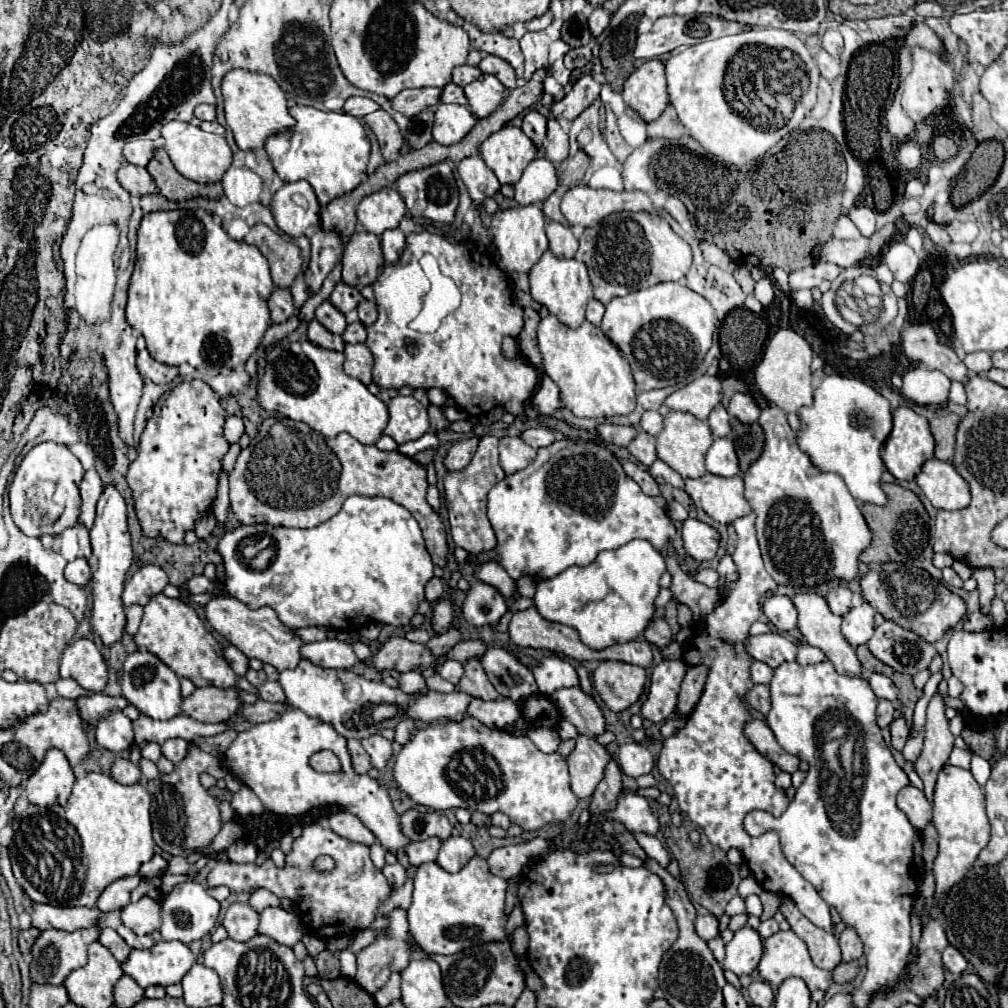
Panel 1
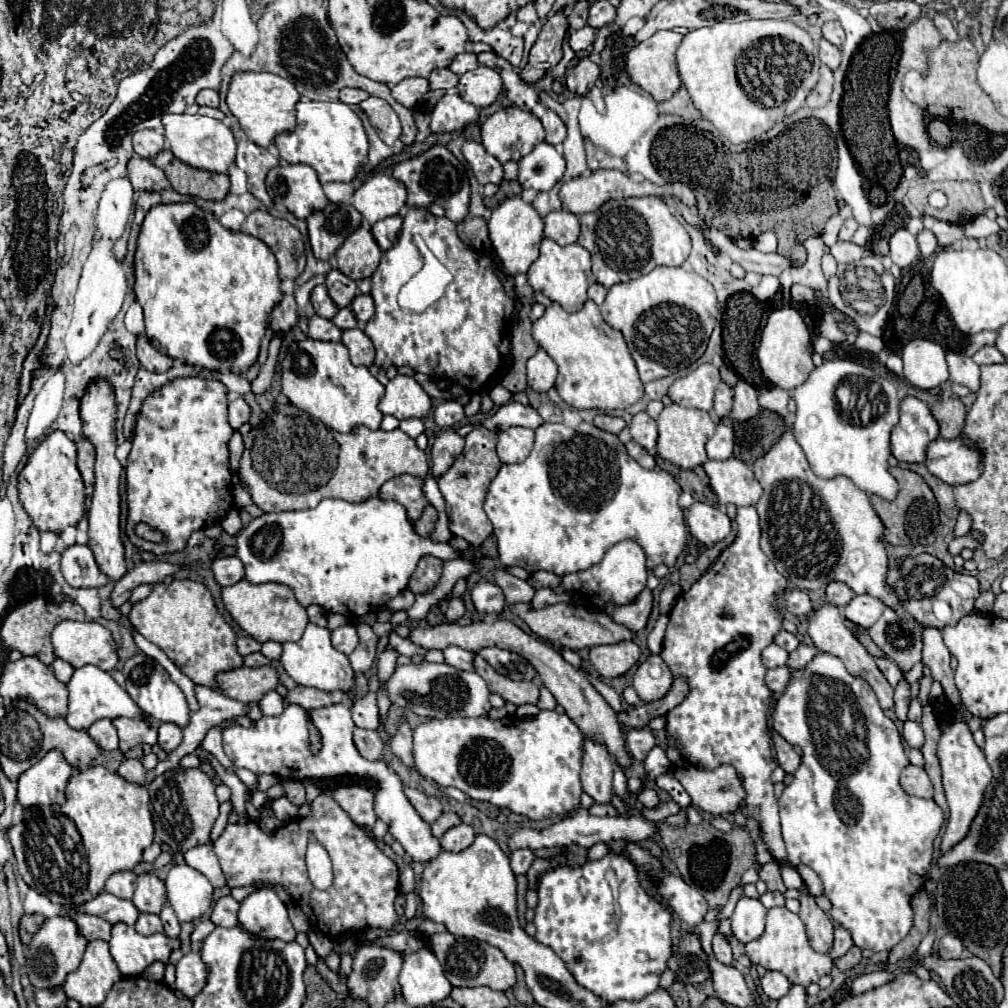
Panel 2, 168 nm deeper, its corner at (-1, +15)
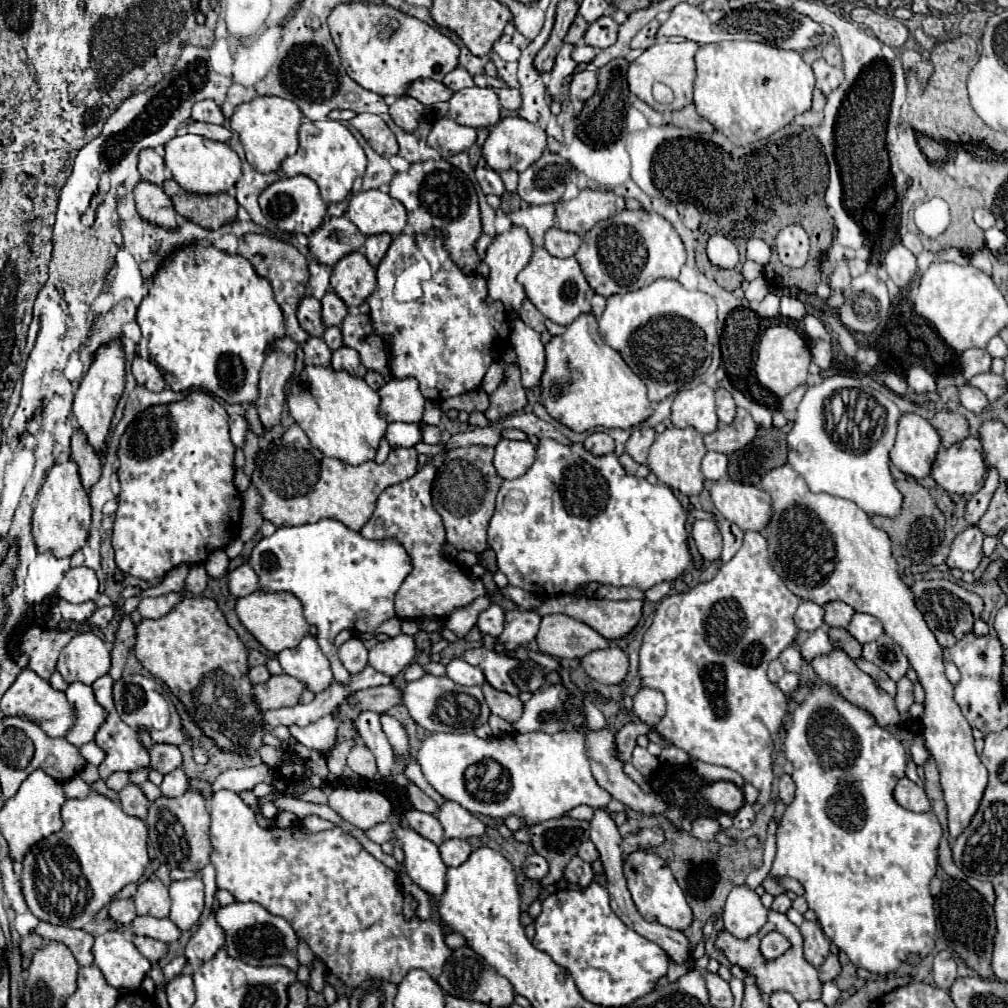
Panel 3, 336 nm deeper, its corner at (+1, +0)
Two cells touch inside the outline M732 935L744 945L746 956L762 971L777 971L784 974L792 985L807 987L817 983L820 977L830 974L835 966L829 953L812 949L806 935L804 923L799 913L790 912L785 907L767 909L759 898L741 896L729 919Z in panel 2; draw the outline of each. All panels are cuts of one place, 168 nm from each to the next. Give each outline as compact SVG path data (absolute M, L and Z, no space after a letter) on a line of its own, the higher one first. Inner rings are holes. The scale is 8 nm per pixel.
M741 896L729 919L731 934L742 944L758 939L764 933L767 912L759 898Z
M785 907L769 908L762 936L743 945L746 956L753 964L758 965L760 970L781 972L792 982L792 985L807 987L809 984L817 983L820 977L830 974L835 966L829 953L824 954L812 949L799 913L790 912Z

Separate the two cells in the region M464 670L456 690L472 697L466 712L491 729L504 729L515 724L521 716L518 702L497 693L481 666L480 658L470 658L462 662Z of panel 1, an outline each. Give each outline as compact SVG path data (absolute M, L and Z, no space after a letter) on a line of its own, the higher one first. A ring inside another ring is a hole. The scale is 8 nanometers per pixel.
M470 658L462 662L464 670L461 680L456 685L456 690L467 693L472 698L478 697L485 701L499 699L500 695L487 678L481 666L480 658Z
M502 696L490 701L478 697L472 698L466 712L468 716L491 729L504 729L508 725L515 724L517 719L522 717L518 702Z

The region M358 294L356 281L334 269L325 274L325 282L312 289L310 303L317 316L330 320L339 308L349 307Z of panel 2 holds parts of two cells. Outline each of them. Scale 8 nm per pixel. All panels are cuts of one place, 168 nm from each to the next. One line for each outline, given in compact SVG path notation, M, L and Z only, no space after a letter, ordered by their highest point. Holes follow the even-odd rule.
M337 269L329 270L325 274L325 282L323 284L338 309L349 307L352 300L359 294L356 281L345 276Z
M323 283L312 289L310 303L314 306L317 316L322 316L322 318L328 320L334 318L338 312L338 306L332 302L332 298L328 295L326 286Z

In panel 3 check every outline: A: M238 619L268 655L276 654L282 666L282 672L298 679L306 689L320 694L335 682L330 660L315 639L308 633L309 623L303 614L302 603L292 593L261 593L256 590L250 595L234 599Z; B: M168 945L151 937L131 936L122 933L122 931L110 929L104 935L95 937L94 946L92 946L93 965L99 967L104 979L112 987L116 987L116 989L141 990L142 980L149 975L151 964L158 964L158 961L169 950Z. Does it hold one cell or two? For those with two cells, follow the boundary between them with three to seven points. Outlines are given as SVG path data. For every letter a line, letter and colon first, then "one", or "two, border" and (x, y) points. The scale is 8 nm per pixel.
A: two, border (307, 633), (297, 645), (284, 648), (276, 655)
B: two, border (131, 936), (131, 942), (151, 963)

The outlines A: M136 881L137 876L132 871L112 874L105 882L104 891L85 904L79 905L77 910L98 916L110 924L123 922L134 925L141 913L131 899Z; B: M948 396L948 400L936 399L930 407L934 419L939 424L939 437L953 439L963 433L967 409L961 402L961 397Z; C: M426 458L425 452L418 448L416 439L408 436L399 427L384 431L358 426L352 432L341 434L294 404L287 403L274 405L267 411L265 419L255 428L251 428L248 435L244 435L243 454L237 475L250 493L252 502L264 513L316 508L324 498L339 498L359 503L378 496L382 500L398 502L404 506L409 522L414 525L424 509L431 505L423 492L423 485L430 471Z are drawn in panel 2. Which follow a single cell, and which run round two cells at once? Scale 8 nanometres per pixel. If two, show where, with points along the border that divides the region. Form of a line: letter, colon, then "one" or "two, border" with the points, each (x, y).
A: two, border (104, 891), (108, 891), (118, 897), (130, 899)
B: one
C: two, border (425, 477), (409, 473), (399, 473), (390, 477), (378, 489), (377, 495)

